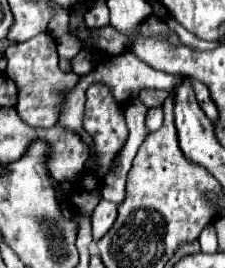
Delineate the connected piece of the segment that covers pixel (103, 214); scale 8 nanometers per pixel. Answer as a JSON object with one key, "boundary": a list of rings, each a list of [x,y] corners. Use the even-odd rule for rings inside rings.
{"boundary":[[[100,201],[96,211],[92,213],[92,237],[94,241],[98,241],[102,235],[106,235],[106,231],[112,227],[114,219],[116,219],[116,203],[108,203],[108,201]]]}

